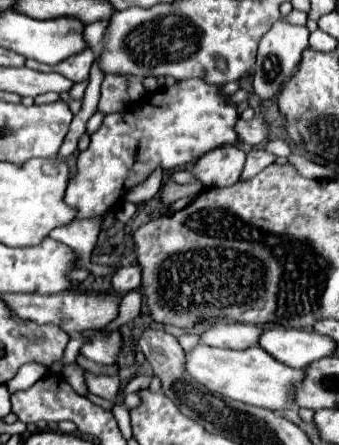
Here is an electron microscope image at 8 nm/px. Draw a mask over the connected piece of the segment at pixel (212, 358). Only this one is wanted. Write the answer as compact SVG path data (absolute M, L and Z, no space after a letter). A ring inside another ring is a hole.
M198 343L192 351L186 351L184 371L192 375L192 379L200 381L204 387L216 393L232 397L234 401L266 407L272 411L294 405L292 385L304 377L300 369L292 369L288 365L278 363L274 357L264 353L262 347L248 347L244 351L232 351L232 349L210 347L204 343Z

